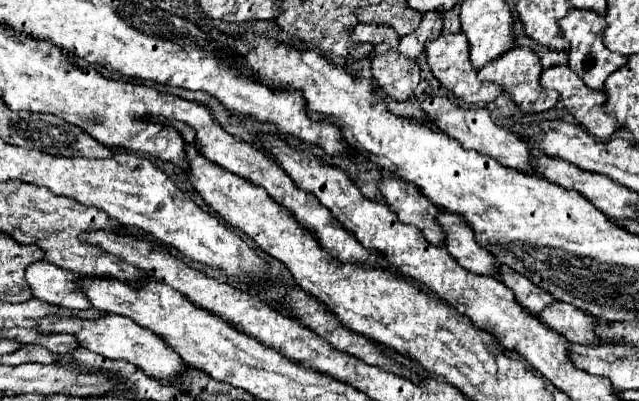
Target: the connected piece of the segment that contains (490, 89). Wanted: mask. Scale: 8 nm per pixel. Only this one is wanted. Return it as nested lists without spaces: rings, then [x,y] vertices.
[[[462,32],[436,38],[434,42],[430,42],[426,46],[426,54],[428,54],[428,64],[430,64],[432,74],[462,102],[466,102],[466,104],[488,104],[488,102],[494,102],[496,96],[502,94],[498,84],[478,80],[478,76],[476,76],[478,70],[470,64],[470,46],[468,46],[468,40]]]

